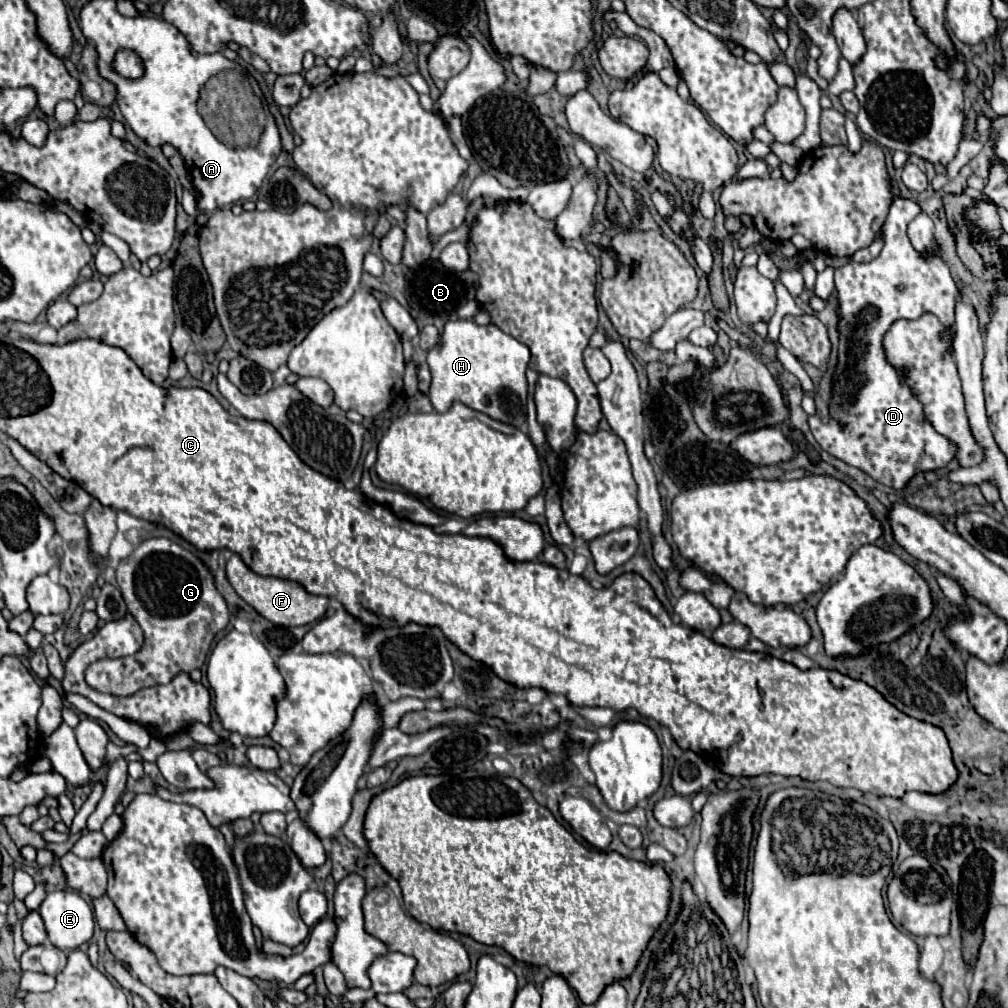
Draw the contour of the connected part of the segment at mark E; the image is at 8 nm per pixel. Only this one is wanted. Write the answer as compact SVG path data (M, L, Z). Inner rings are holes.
M73 890L47 892L39 906L49 942L59 950L75 950L93 936L93 910Z

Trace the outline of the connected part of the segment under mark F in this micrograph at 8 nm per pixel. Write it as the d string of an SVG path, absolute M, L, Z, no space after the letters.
M233 554L227 560L227 578L229 578L231 586L235 588L235 592L249 606L253 606L263 618L267 618L269 622L273 622L277 626L303 626L303 624L311 624L311 622L323 618L323 614L327 610L327 604L329 604L329 598L309 594L299 582L255 574L237 554Z

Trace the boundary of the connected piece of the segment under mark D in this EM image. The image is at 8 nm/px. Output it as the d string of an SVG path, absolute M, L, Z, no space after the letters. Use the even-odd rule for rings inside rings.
M895 198L889 210L889 216L883 224L885 246L881 254L867 264L849 262L835 270L835 290L839 298L841 320L839 320L839 364L833 376L833 398L829 406L831 420L823 422L819 416L809 416L811 432L825 452L833 454L835 458L855 468L861 468L863 472L873 476L877 482L893 490L901 490L915 472L943 468L955 456L955 446L945 436L939 436L935 428L931 428L931 424L927 424L919 400L911 396L911 390L903 390L903 374L901 370L887 364L883 356L883 344L881 344L887 328L899 318L915 320L923 312L931 312L931 314L937 314L937 318L949 328L955 322L953 308L955 308L955 302L961 298L961 292L955 286L949 268L939 256L923 258L921 254L917 254L907 236L907 224L919 212L921 208L917 202L907 200L907 198ZM899 284L903 284L905 290L899 290Z

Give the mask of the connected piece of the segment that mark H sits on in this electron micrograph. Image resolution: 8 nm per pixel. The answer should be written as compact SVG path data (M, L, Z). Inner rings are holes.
M451 320L445 324L439 344L427 354L431 372L429 398L437 412L447 412L455 400L495 420L525 428L527 422L527 378L529 348L497 326L479 326L473 320Z

